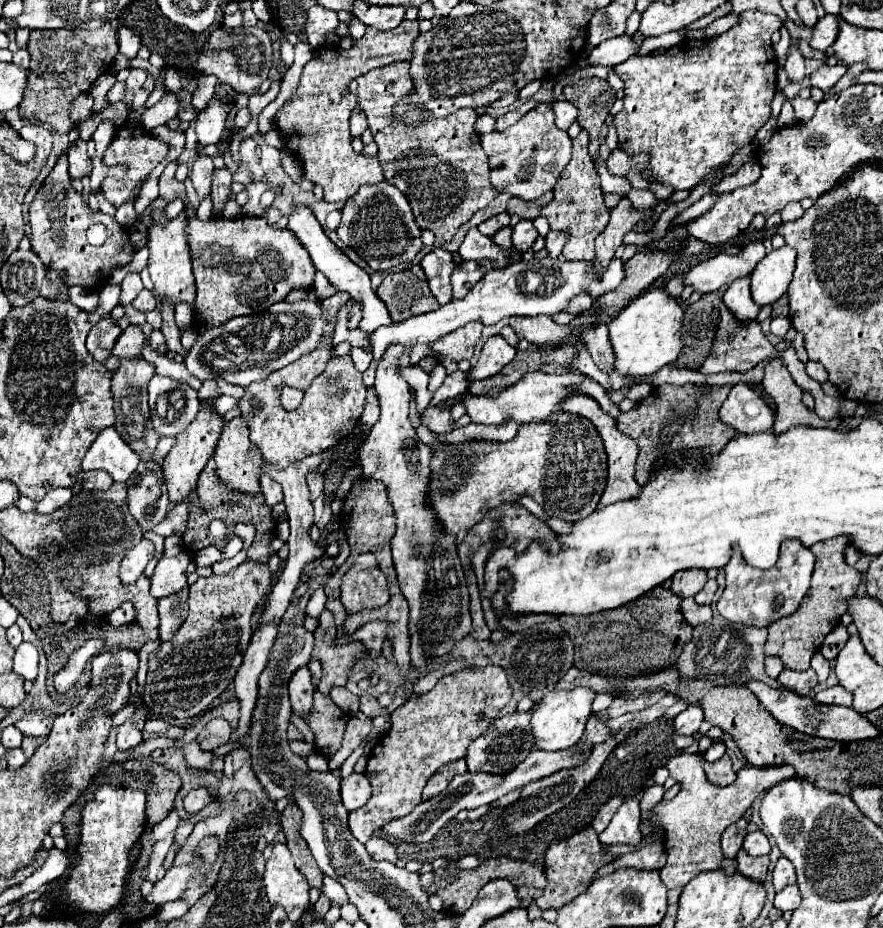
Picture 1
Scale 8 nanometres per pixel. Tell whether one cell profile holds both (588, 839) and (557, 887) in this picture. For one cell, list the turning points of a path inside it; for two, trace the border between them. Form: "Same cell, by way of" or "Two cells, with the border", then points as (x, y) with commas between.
Same cell, by way of (563, 877)

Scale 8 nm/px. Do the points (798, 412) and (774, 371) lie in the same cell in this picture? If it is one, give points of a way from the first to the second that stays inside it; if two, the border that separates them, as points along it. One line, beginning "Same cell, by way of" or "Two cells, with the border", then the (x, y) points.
Same cell, by way of (784, 394)

